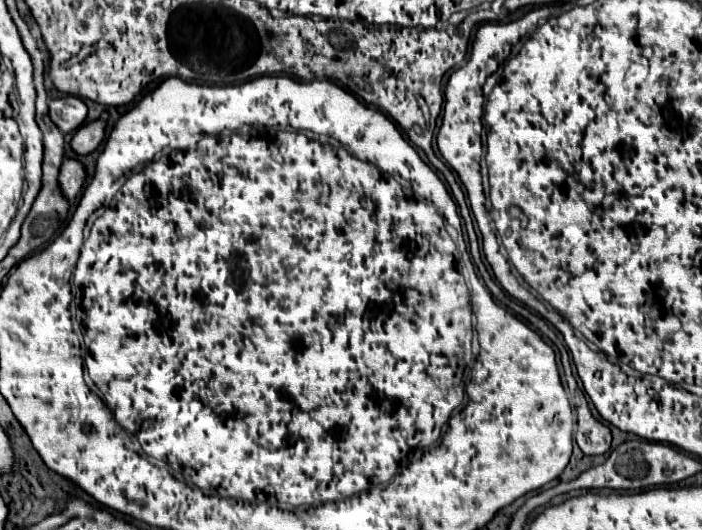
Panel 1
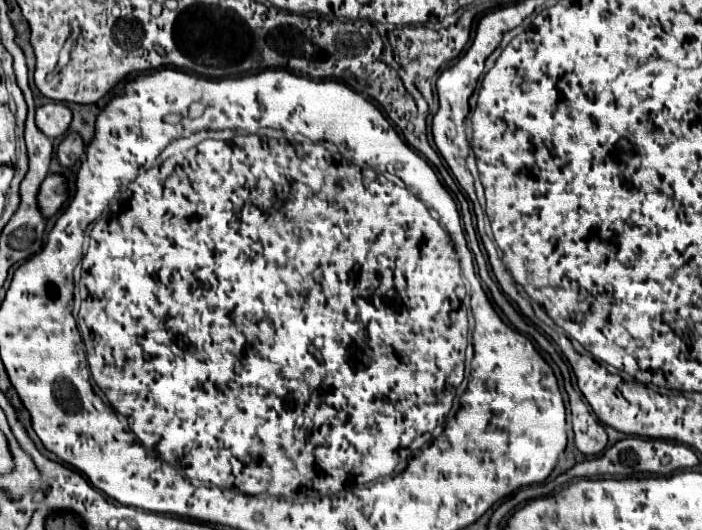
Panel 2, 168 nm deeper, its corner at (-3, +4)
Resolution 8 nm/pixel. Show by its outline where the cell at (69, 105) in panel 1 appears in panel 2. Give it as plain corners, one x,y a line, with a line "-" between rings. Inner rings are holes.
46,103
36,109
36,125
48,135
48,137
60,137
68,131
72,121
72,111
64,103

